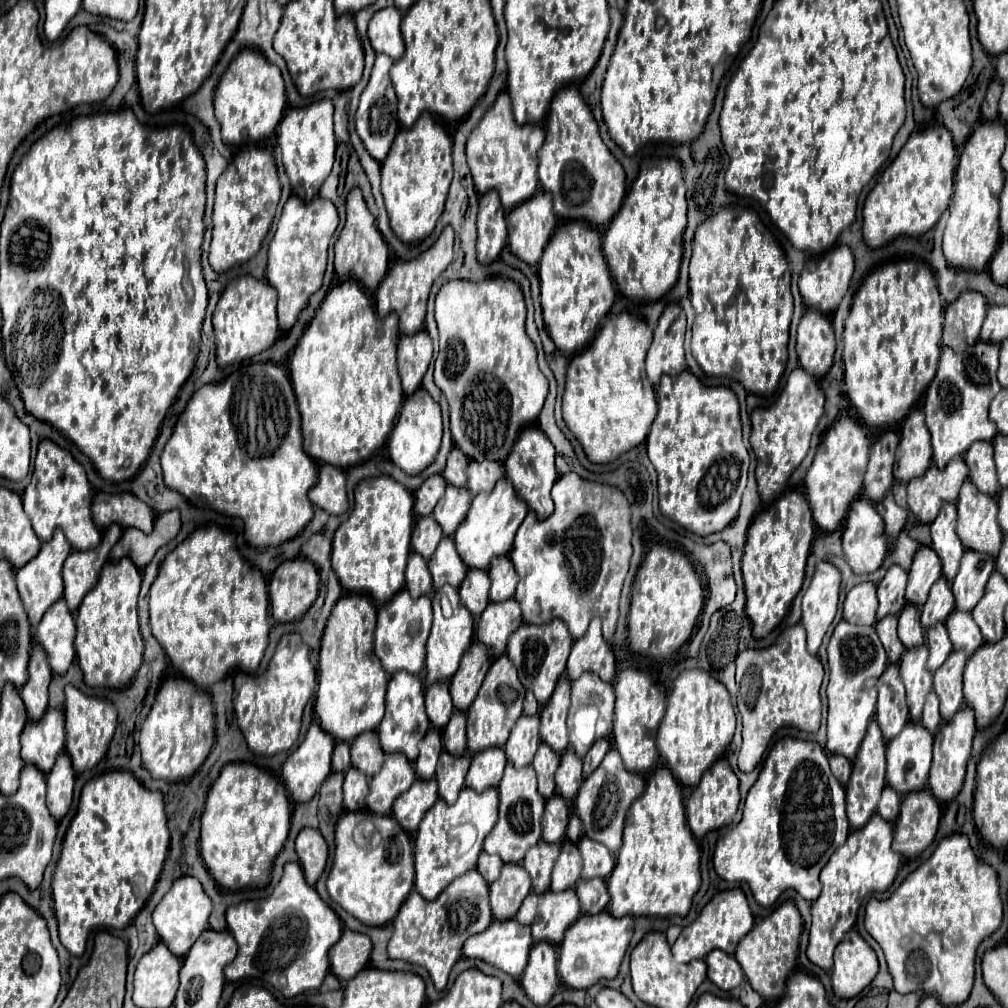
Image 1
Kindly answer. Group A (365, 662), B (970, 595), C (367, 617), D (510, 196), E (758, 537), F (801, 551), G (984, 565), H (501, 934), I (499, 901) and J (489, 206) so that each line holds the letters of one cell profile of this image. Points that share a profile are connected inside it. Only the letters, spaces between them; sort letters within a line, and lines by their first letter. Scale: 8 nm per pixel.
A C
B G
D
E F
H
I
J

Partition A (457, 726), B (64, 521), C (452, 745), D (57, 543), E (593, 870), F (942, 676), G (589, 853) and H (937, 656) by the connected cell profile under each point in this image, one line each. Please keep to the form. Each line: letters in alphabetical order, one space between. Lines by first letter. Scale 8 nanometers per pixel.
A C
B
D
E G
F
H

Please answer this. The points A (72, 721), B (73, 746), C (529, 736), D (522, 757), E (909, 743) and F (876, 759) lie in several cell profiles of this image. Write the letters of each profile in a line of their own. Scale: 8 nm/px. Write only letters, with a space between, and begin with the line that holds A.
A B
C D
E
F

